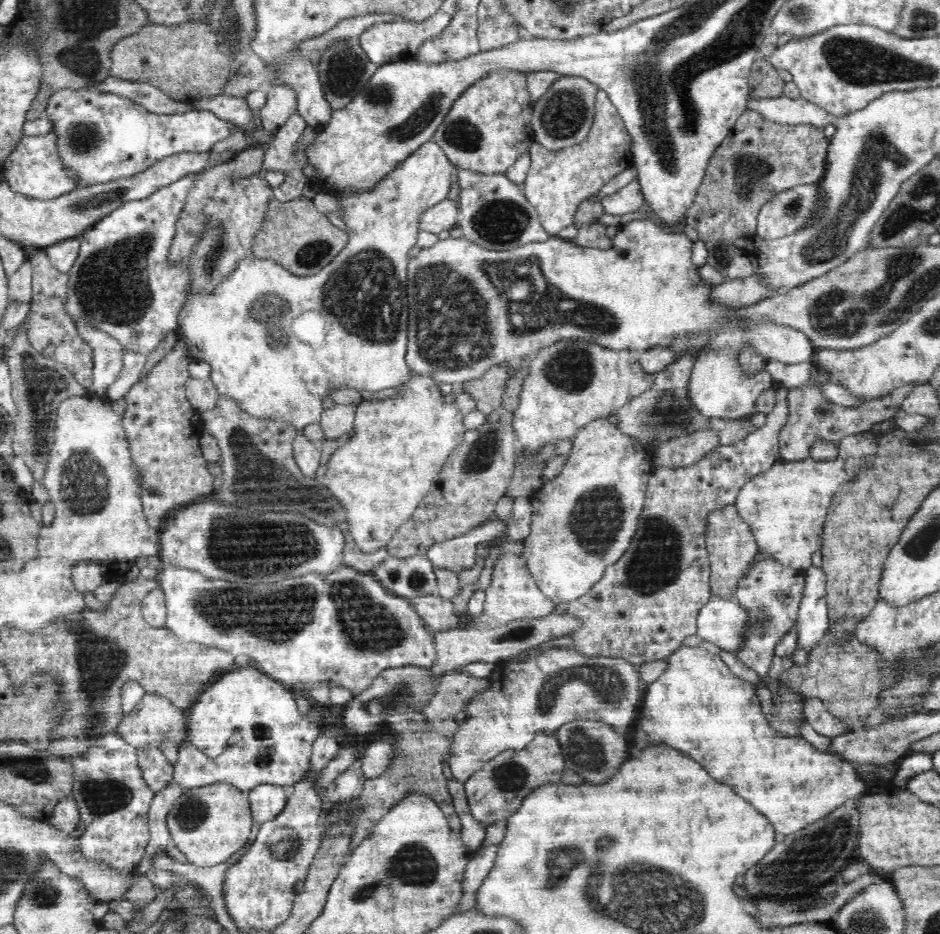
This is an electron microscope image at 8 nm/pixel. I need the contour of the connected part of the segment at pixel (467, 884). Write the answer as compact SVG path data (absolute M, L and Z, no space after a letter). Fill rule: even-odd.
M492 844L478 854L472 854L468 857L469 863L464 871L464 880L462 880L462 889L466 894L474 894L482 887L483 881L489 876L495 863L498 844Z

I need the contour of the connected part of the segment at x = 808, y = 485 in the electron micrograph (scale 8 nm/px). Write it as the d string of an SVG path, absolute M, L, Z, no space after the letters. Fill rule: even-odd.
M866 433L845 436L836 444L838 456L835 461L781 460L770 470L758 473L742 485L735 506L738 514L750 525L759 550L770 553L774 559L795 569L807 569L812 555L821 550L825 520L838 488L846 486L860 474L864 462L876 456L877 435Z

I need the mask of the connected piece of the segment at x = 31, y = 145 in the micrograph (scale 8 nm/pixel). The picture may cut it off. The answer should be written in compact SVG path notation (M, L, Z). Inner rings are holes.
M55 132L44 136L23 136L1 164L3 180L14 192L34 200L52 200L76 189L77 178L66 168L57 153Z

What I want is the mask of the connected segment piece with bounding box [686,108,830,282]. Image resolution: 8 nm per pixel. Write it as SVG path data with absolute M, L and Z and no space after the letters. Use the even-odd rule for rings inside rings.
M746 109L736 120L728 136L718 146L701 182L696 198L688 208L686 223L698 232L699 240L705 244L709 255L707 264L720 272L728 282L748 278L754 273L752 260L744 256L744 251L736 247L736 240L752 236L757 231L757 216L763 204L766 204L775 194L794 188L794 185L818 183L824 176L827 166L827 150L829 140L823 129L810 124L780 124L768 120L760 111Z

